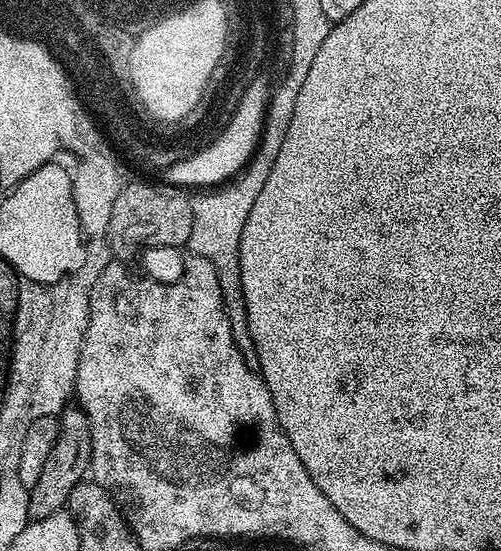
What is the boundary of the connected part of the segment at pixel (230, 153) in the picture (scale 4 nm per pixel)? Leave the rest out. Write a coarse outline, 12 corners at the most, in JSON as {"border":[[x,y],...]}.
{"border":[[270,95],[245,96],[233,128],[164,169],[174,186],[217,186],[257,150]]}

